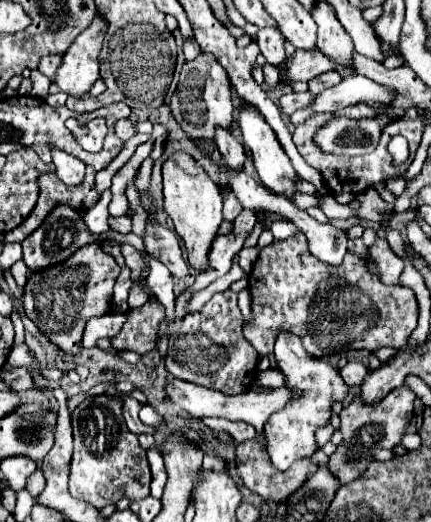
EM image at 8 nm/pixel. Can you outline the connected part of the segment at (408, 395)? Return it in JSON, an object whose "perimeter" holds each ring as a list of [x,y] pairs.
{"perimeter":[[[401,385],[401,387],[393,389],[379,403],[371,405],[371,403],[365,403],[361,395],[355,395],[353,401],[347,407],[343,407],[343,411],[339,413],[343,443],[337,445],[335,453],[327,461],[327,469],[337,477],[339,485],[345,485],[345,483],[351,483],[351,481],[363,477],[367,467],[375,461],[373,451],[377,447],[393,449],[401,443],[403,433],[411,421],[413,401],[415,401],[415,393],[409,387]]]}

